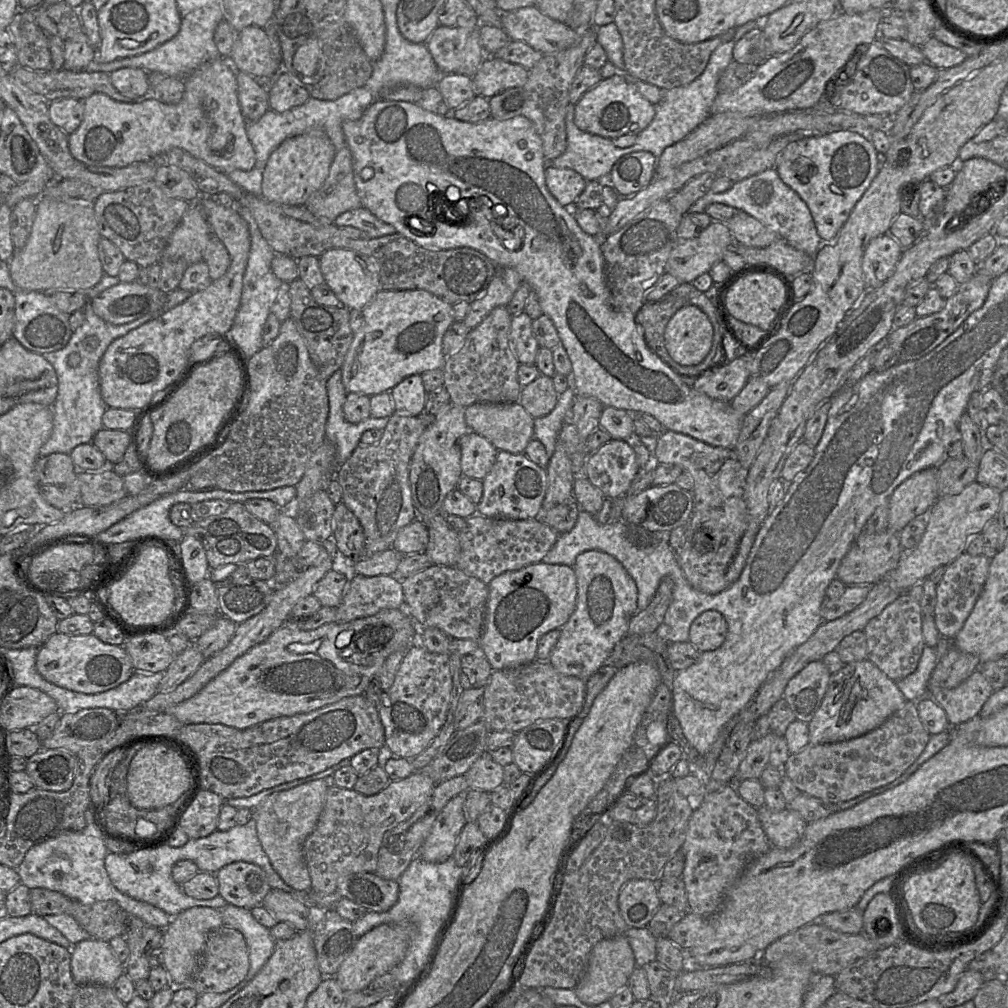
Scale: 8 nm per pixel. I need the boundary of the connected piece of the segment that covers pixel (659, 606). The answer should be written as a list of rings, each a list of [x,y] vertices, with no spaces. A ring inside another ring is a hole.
[[[670,577],[662,578],[648,607],[643,611],[638,611],[631,618],[627,635],[653,633],[664,620],[666,611],[672,601],[673,589],[673,580]]]

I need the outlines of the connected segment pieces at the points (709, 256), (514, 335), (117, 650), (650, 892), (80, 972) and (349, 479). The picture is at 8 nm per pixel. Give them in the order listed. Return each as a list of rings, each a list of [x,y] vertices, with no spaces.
[[[713,221],[697,237],[677,241],[666,263],[666,273],[673,275],[681,282],[692,283],[700,275],[709,273],[717,262],[722,261],[724,252],[733,243],[734,240],[727,225]]]
[[[525,312],[511,318],[510,343],[520,364],[535,364],[539,344],[532,332],[532,321]]]
[[[60,632],[53,634],[38,648],[36,669],[48,682],[84,694],[96,694],[115,688],[136,671],[123,646],[104,643],[94,634],[70,636]]]
[[[631,879],[619,891],[619,912],[629,928],[647,927],[660,905],[657,882]]]
[[[87,939],[71,948],[71,973],[77,985],[111,986],[123,973],[125,966],[119,961],[109,941]]]
[[[394,412],[388,418],[380,440],[371,445],[358,445],[336,472],[335,479],[342,489],[342,503],[356,516],[364,532],[364,557],[390,549],[400,529],[417,519],[412,502],[409,471],[413,452],[426,427],[418,416]]]

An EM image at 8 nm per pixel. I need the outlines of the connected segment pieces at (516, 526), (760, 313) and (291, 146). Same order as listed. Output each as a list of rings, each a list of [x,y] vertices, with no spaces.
[[[479,514],[465,519],[465,528],[458,532],[460,554],[454,567],[486,585],[502,573],[541,562],[559,537],[538,519],[488,518]]]
[[[753,274],[741,279],[726,296],[726,307],[737,320],[767,328],[782,307],[785,287],[770,275]]]
[[[312,130],[286,139],[267,160],[262,179],[264,199],[284,205],[302,206],[326,180],[335,156],[335,148],[321,130]]]

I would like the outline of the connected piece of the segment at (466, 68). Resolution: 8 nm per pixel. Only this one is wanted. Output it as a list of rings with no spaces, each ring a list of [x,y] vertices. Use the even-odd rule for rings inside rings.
[[[438,25],[427,39],[426,46],[442,74],[473,77],[487,56],[479,30],[472,28]]]

